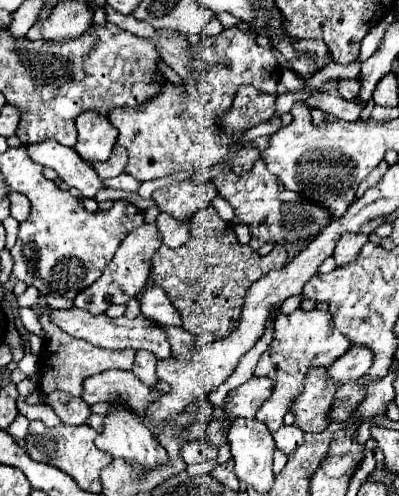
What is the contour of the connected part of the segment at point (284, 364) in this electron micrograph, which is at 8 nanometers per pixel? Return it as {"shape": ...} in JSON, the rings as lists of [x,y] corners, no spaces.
{"shape":[[[296,309],[290,315],[278,315],[274,321],[274,339],[268,345],[268,349],[260,355],[258,365],[254,369],[256,377],[268,377],[274,383],[272,397],[260,407],[260,411],[256,413],[256,419],[264,421],[270,433],[278,431],[282,427],[282,419],[288,411],[288,405],[296,401],[296,397],[300,395],[300,389],[304,387],[306,371],[320,365],[332,365],[332,361],[342,357],[350,347],[352,343],[348,343],[346,337],[334,327],[328,311]]]}

